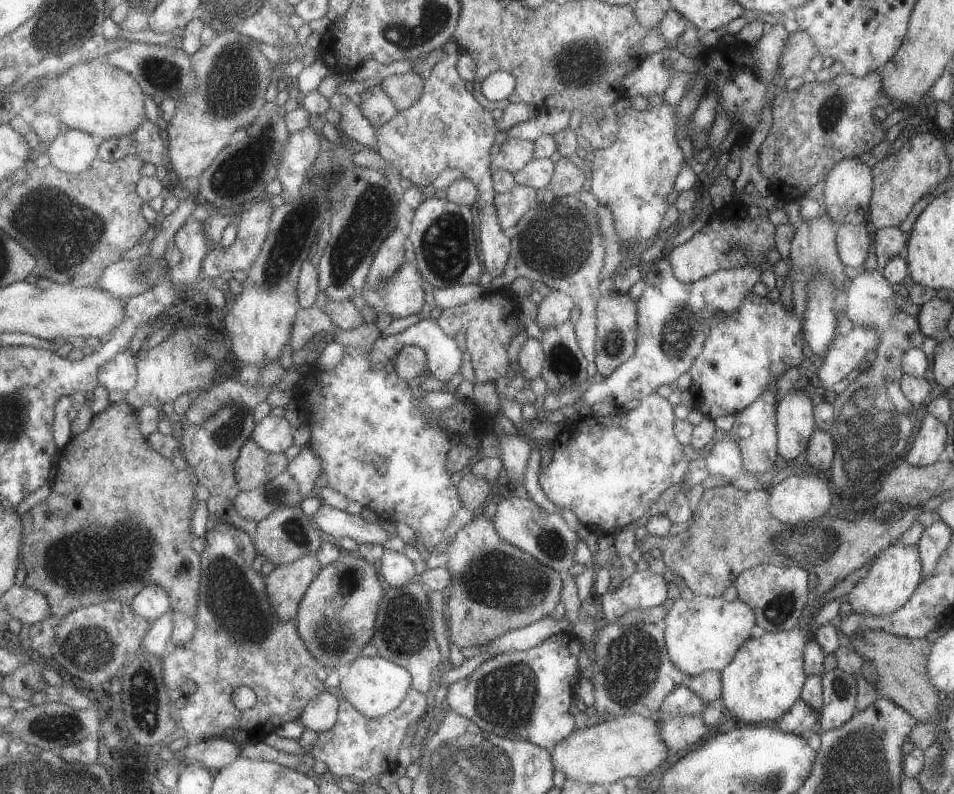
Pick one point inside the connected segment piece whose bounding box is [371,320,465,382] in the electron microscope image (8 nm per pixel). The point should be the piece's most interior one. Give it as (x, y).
(445, 357)

